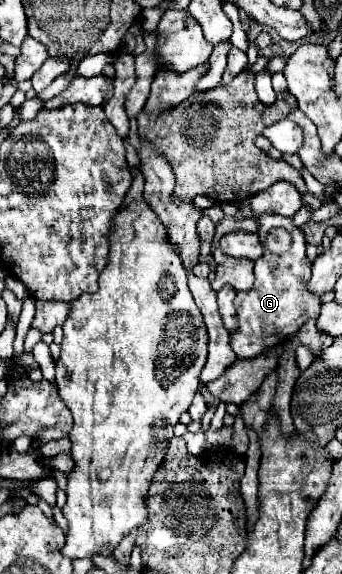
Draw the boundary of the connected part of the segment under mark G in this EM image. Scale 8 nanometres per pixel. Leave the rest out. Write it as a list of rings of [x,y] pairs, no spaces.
[[[263,214],[255,216],[255,220],[259,222],[259,238],[264,254],[263,258],[255,262],[253,288],[235,296],[239,330],[237,334],[231,334],[231,348],[237,358],[255,358],[263,354],[265,348],[281,344],[283,338],[297,334],[297,330],[307,320],[319,318],[321,308],[319,296],[307,290],[307,278],[311,278],[311,262],[305,256],[303,232],[285,216]]]

